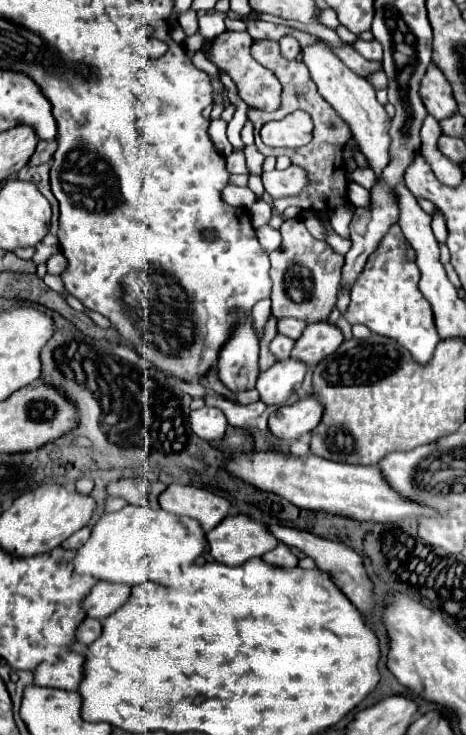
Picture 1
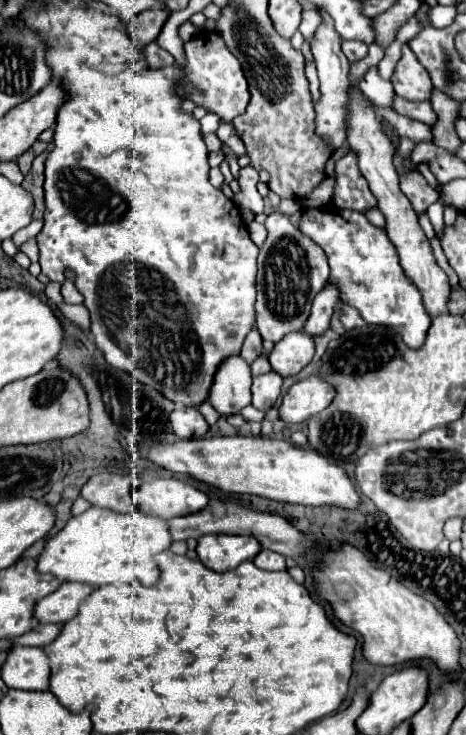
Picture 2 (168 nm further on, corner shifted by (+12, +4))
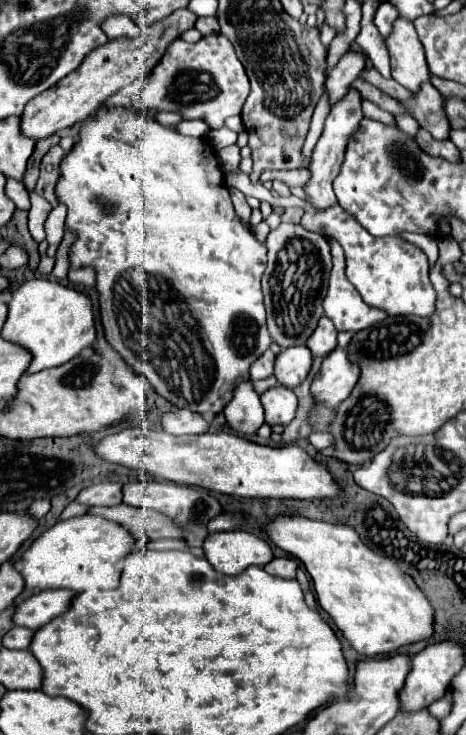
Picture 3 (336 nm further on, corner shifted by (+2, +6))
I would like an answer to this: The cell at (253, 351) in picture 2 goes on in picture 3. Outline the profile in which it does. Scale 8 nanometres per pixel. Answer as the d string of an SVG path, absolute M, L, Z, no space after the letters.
M268 349L250 369L250 379L252 381L258 381L258 379L266 379L272 375L272 369L274 369L274 353Z

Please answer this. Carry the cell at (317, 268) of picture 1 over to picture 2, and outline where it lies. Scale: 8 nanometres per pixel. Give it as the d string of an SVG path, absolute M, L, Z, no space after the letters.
M274 211L266 219L268 239L258 255L258 299L256 299L256 327L264 341L280 341L292 331L300 331L310 315L312 299L330 277L324 249L308 239L286 215Z

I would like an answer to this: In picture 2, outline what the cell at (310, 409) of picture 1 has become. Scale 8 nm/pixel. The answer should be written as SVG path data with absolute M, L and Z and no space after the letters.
M318 375L294 383L282 399L278 409L284 423L302 423L308 417L320 413L334 397L334 387L324 383Z

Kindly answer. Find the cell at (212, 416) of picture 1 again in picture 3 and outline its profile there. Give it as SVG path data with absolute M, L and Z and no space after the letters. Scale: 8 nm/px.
M172 409L162 415L162 429L170 435L200 435L208 431L208 423L194 411Z

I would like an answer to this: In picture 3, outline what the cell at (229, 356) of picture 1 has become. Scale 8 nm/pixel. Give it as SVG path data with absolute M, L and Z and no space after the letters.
M242 381L238 385L234 399L224 409L228 425L244 435L254 435L264 423L264 409L260 397L254 393L250 381Z

